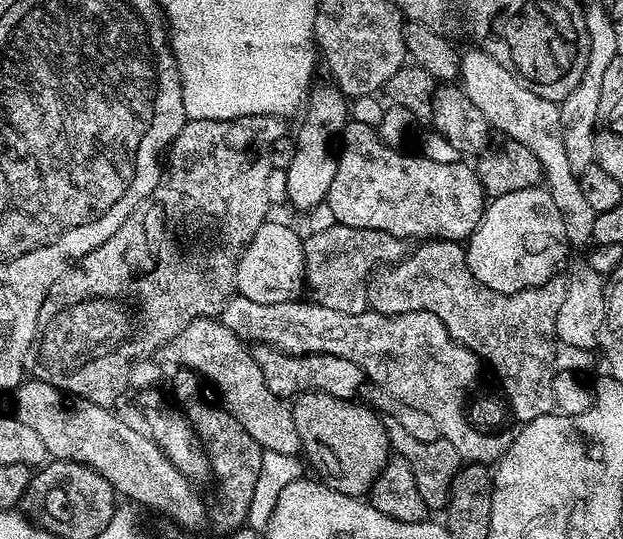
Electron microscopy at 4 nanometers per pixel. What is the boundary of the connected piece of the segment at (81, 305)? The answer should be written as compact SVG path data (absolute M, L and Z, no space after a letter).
M263 113L262 115L246 115L245 117L235 117L234 119L198 119L193 121L191 119L185 120L182 131L178 131L178 135L171 141L166 150L166 168L163 170L162 176L160 178L159 185L156 186L151 195L145 200L141 201L140 205L128 216L126 223L122 223L122 227L118 227L118 231L114 231L114 235L110 235L110 239L106 239L106 243L102 243L102 247L94 247L94 251L90 251L81 261L76 262L71 269L67 269L63 275L60 276L54 283L54 287L50 287L50 291L46 295L46 299L42 303L42 311L38 311L38 323L36 324L36 334L32 340L32 346L28 352L28 360L26 362L26 369L29 374L37 381L45 381L50 383L54 387L58 387L65 395L71 395L81 401L89 401L95 405L102 405L105 407L115 406L115 401L123 395L124 392L129 392L130 386L128 384L128 370L129 365L132 362L140 358L151 358L154 353L158 352L160 348L171 346L172 341L177 337L178 334L184 332L190 323L194 323L194 319L199 317L214 317L219 318L220 312L226 307L226 303L230 298L234 296L237 292L236 290L236 268L239 265L240 254L243 252L244 248L255 237L255 233L260 227L269 220L270 204L266 195L266 181L268 180L272 169L274 168L274 162L272 162L272 157L274 161L274 150L279 146L280 142L285 140L286 133L284 133L284 124L286 124L285 118L275 117L269 113Z

